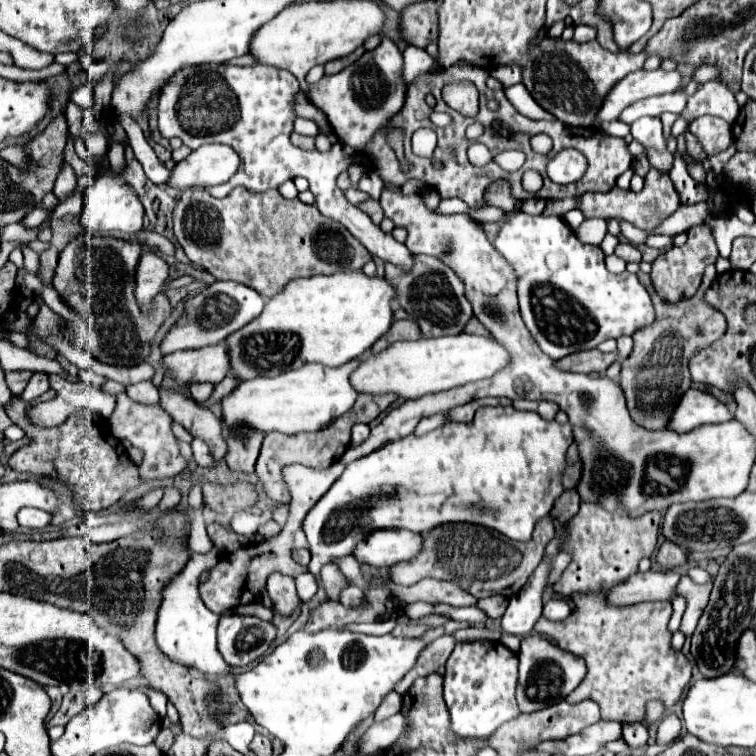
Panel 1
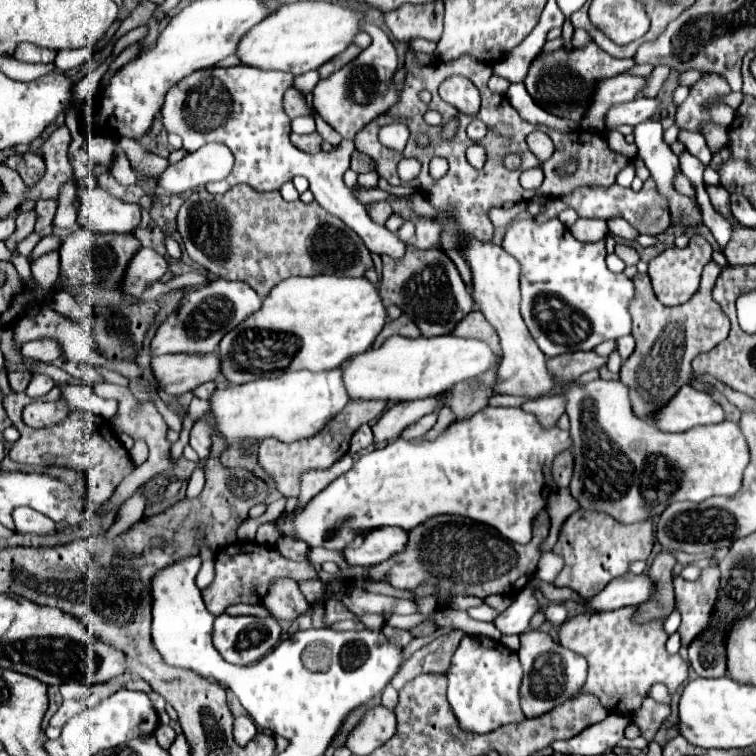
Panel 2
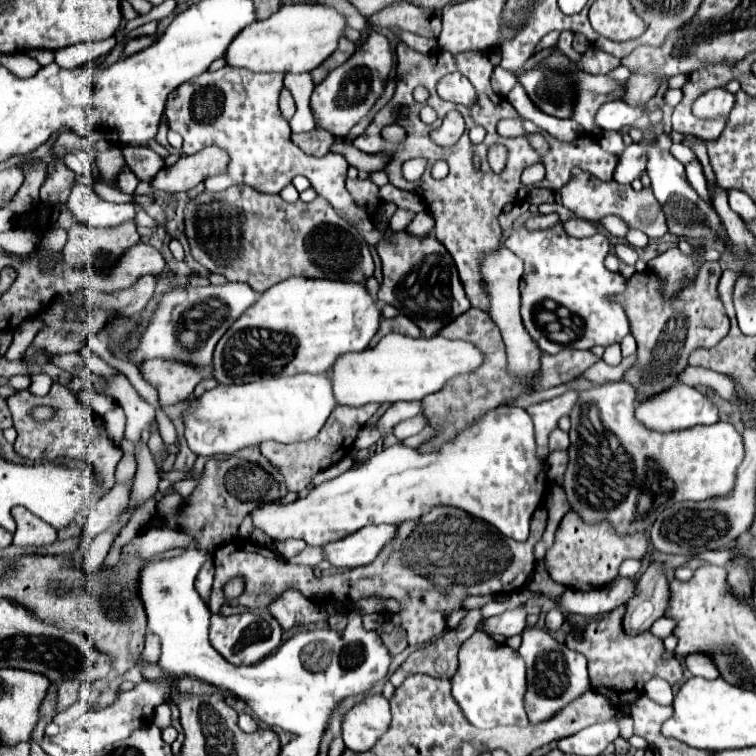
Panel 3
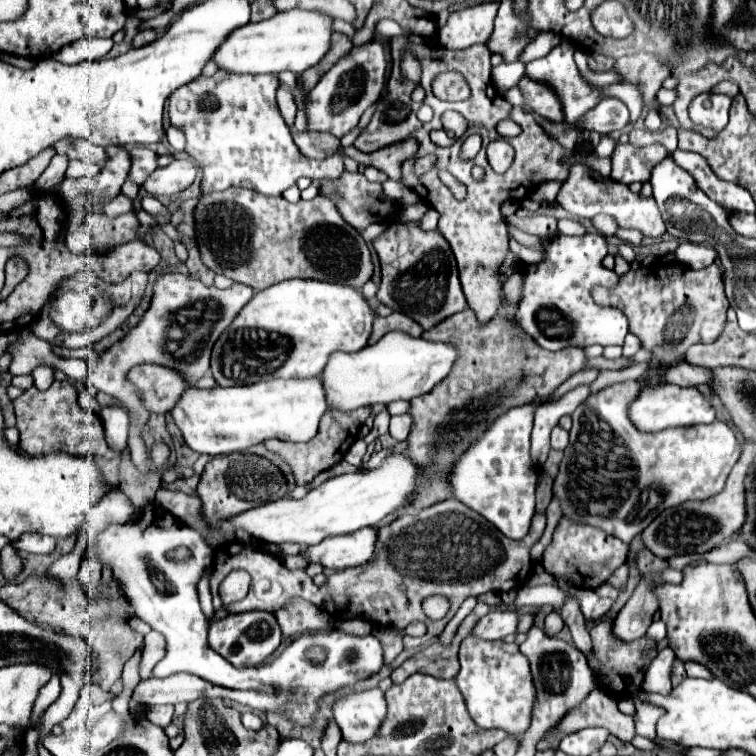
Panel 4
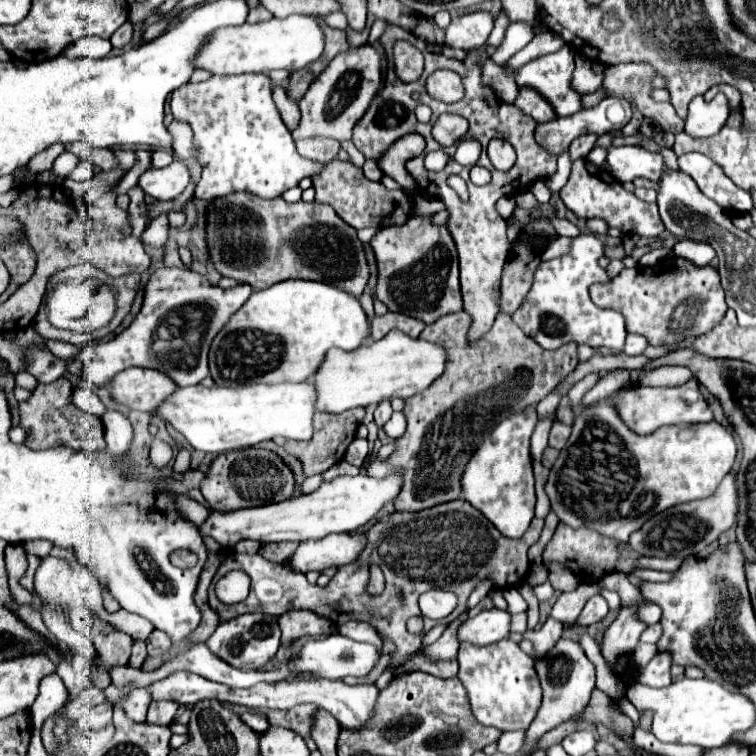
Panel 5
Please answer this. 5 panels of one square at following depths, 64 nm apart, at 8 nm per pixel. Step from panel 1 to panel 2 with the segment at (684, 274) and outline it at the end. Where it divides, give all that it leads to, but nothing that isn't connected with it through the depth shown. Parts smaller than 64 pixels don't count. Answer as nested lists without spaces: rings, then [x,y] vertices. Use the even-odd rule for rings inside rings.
[[[698,234],[690,238],[690,244],[684,250],[674,248],[672,252],[662,252],[660,256],[656,256],[648,264],[648,274],[652,278],[652,286],[654,286],[654,292],[656,292],[658,300],[662,304],[666,304],[666,306],[676,306],[676,304],[688,302],[692,298],[692,294],[698,290],[702,268],[710,260],[712,260],[710,244],[702,236],[698,236]]]

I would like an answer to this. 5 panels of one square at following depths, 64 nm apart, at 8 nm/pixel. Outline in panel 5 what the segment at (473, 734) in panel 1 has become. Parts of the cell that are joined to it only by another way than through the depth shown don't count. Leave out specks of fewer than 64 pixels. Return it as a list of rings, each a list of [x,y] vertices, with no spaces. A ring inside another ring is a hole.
[[[502,638],[490,646],[460,644],[458,662],[458,678],[468,690],[472,712],[480,724],[494,726],[502,732],[524,730],[530,726],[538,712],[538,704],[542,702],[542,686],[538,684],[538,674],[534,672],[534,660],[526,656],[516,642]]]

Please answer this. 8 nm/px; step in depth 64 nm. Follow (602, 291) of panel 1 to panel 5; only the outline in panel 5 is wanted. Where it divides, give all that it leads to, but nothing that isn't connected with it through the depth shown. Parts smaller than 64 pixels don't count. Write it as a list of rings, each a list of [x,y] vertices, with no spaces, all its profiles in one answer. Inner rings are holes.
[[[584,234],[574,238],[572,250],[568,256],[542,262],[538,272],[534,274],[534,284],[522,302],[522,306],[512,314],[512,320],[530,336],[536,340],[542,348],[558,348],[562,344],[568,344],[576,340],[578,344],[588,346],[606,346],[610,354],[622,354],[624,352],[624,318],[614,310],[600,310],[590,300],[588,288],[594,282],[608,282],[608,274],[604,268],[598,266],[598,258],[602,256],[604,246],[594,234]],[[564,308],[576,308],[576,320],[572,320],[572,312]]]

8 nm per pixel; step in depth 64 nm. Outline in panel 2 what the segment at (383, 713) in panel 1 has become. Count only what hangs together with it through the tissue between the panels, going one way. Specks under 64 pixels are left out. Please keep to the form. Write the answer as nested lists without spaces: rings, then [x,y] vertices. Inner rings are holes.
[[[389,684],[381,697],[381,704],[386,706],[389,710],[393,711],[398,703],[398,691],[393,688],[391,684]]]

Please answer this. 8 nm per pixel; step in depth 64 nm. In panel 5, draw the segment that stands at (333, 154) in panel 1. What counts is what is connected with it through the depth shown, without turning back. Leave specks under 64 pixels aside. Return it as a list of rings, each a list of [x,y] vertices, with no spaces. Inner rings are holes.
[[[240,74],[240,76],[212,76],[208,78],[206,82],[198,82],[198,84],[184,84],[182,88],[174,90],[172,92],[172,114],[176,120],[184,120],[192,126],[192,132],[194,132],[194,144],[198,148],[198,162],[202,164],[202,178],[196,186],[196,198],[204,198],[204,200],[210,200],[210,198],[218,198],[218,196],[226,196],[230,192],[250,192],[254,196],[260,196],[260,198],[278,198],[282,192],[286,192],[288,188],[294,188],[294,180],[302,180],[304,176],[312,176],[312,174],[318,174],[322,170],[324,164],[318,164],[318,162],[312,162],[312,160],[306,160],[298,154],[296,146],[294,146],[294,140],[290,136],[290,130],[286,130],[278,110],[276,110],[276,104],[272,100],[272,82],[266,74]]]

